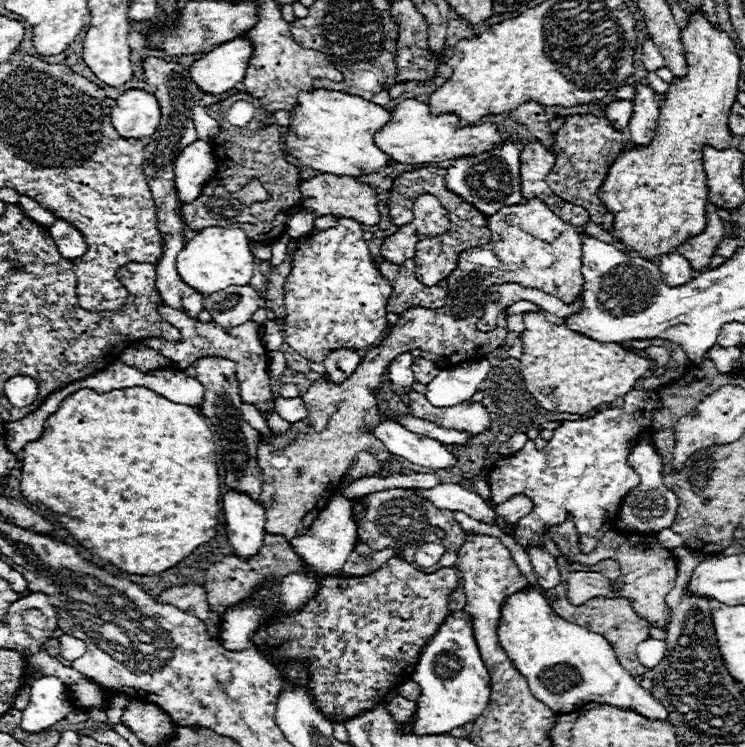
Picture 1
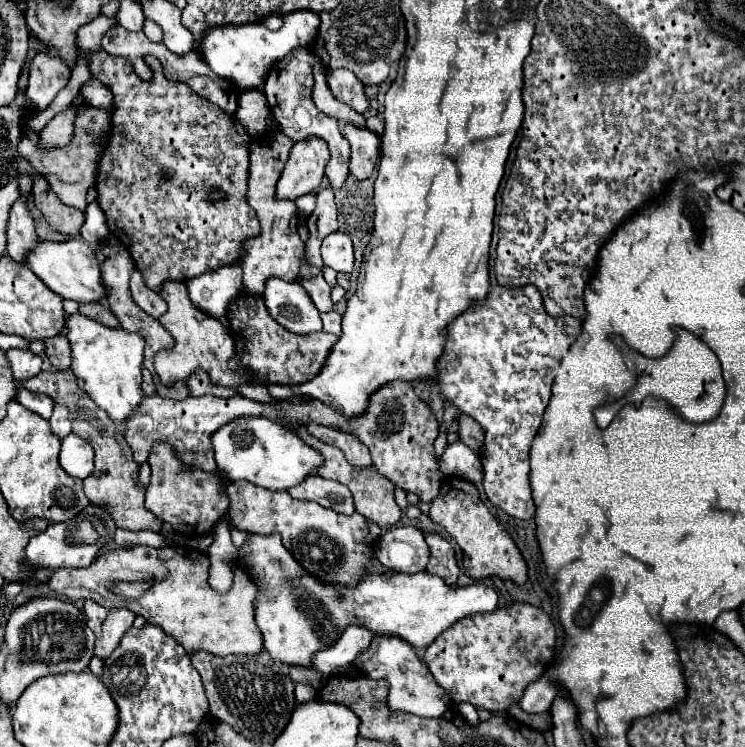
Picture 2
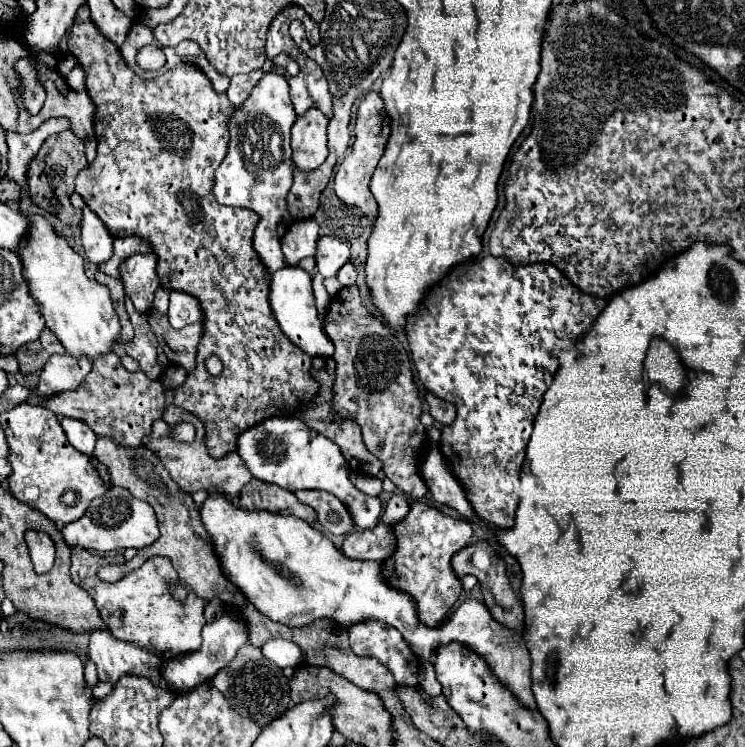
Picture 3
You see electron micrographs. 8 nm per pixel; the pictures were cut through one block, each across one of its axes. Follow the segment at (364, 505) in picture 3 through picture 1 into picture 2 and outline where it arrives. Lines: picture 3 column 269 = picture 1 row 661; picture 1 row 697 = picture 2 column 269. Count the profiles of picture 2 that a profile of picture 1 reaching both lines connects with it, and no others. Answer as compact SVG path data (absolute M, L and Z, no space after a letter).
M240 418L212 436L218 472L226 480L248 480L268 490L290 490L324 466L324 456L308 446L294 430L268 418Z

